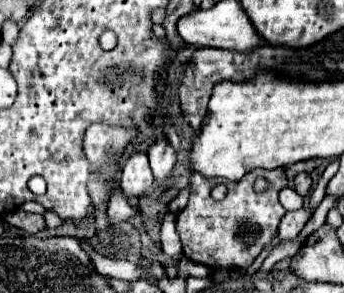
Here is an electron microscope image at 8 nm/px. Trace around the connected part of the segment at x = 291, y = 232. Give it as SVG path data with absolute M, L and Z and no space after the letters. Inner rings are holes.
M299 208L299 210L293 210L293 212L287 212L285 216L283 216L283 220L281 220L281 224L279 224L279 230L277 230L277 238L271 242L271 244L267 244L267 248L275 248L279 242L283 242L283 240L293 240L301 230L303 230L303 226L309 222L309 218L311 218L311 210L307 208Z

